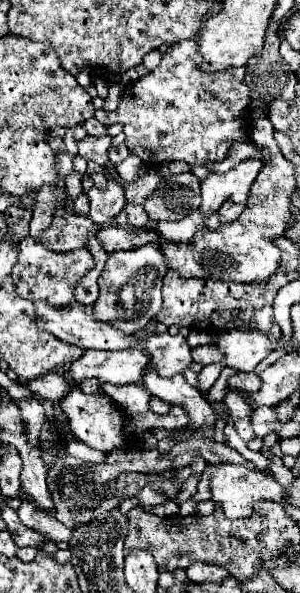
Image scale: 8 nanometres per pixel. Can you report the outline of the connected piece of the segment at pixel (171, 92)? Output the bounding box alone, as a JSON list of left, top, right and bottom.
[94,40,250,166]

